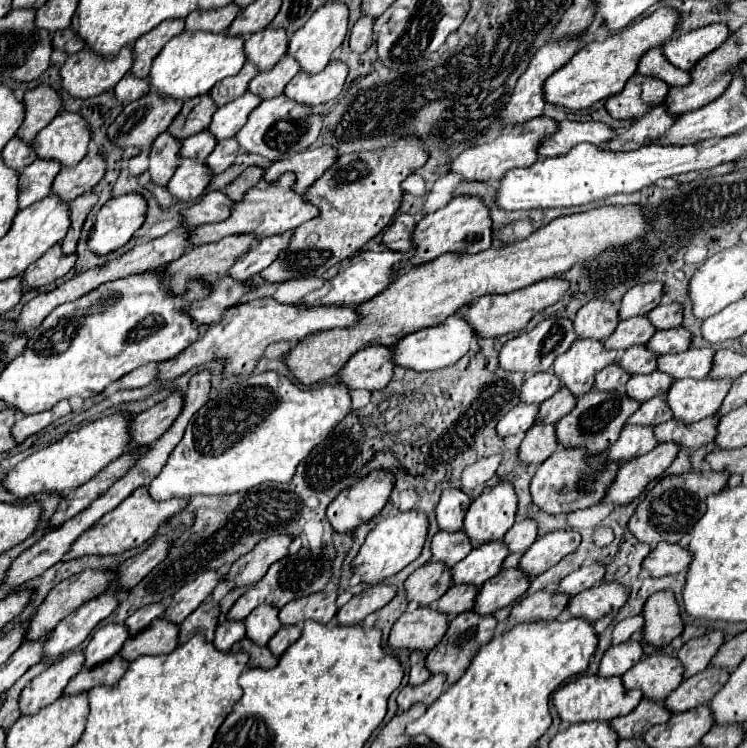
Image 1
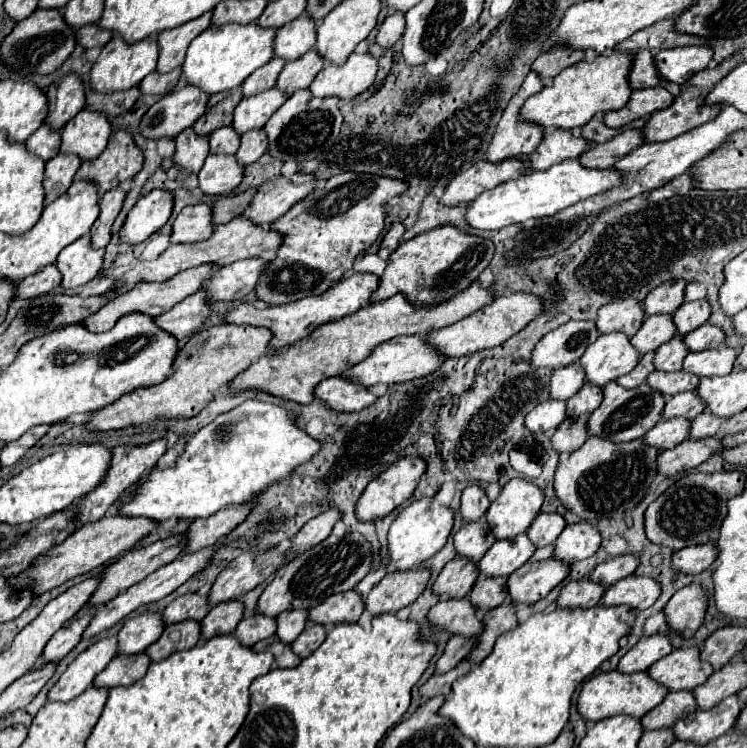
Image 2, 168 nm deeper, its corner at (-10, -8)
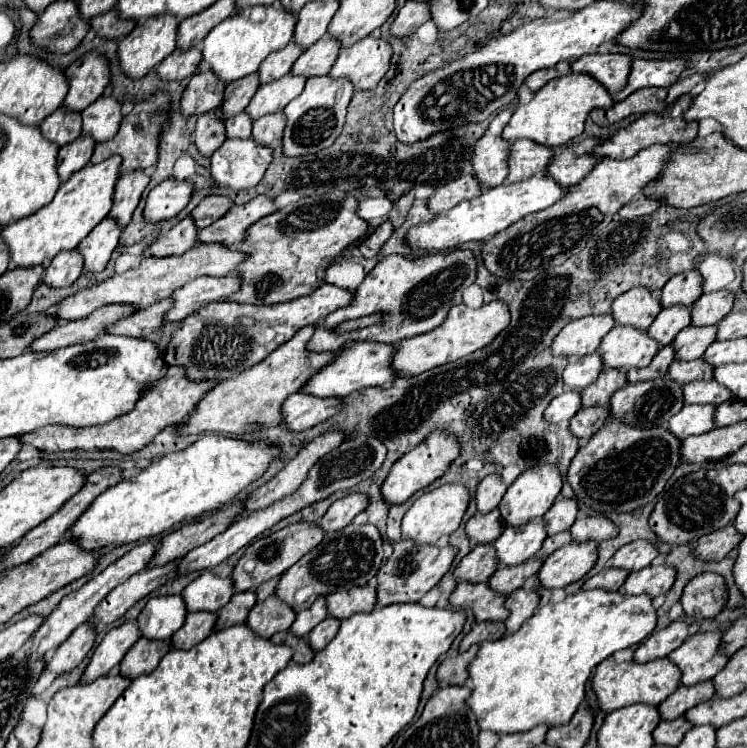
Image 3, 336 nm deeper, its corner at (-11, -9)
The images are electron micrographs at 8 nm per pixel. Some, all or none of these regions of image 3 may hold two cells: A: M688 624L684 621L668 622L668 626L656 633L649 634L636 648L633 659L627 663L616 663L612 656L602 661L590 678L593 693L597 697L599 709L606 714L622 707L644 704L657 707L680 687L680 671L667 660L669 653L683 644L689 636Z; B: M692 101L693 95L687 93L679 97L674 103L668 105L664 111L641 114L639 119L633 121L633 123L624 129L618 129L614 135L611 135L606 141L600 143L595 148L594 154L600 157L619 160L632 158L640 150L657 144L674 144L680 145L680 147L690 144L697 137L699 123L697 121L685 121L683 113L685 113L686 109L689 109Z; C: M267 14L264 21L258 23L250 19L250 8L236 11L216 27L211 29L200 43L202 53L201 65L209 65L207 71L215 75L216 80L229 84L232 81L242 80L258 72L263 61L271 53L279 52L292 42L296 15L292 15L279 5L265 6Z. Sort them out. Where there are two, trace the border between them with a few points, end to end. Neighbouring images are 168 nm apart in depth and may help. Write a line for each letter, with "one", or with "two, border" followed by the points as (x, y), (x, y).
A: two, border (666, 657), (655, 658), (649, 662), (631, 660)
B: one
C: one

